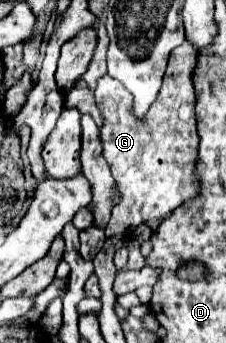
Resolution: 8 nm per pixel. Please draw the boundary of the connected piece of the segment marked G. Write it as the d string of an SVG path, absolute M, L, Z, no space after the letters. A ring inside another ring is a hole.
M184 42L172 50L162 90L142 120L134 116L132 96L120 82L112 80L110 76L98 80L94 96L100 116L104 118L100 128L100 142L104 148L102 156L110 166L120 194L120 202L116 208L112 208L110 226L104 230L106 236L120 232L130 234L140 224L162 220L184 200L196 196L198 184L194 182L192 172L198 156L198 134L192 70L194 48Z

